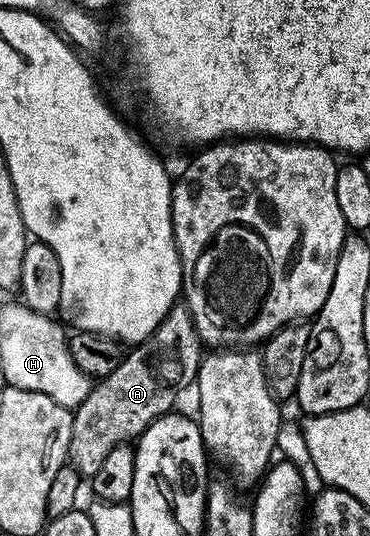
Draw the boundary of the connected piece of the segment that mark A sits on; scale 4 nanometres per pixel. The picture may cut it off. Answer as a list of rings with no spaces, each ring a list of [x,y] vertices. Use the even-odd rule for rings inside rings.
[[[176,303],[159,326],[124,356],[113,375],[102,378],[73,410],[67,455],[80,478],[97,475],[101,462],[113,447],[134,442],[151,425],[176,408],[175,400],[196,384],[205,346],[197,335],[193,315],[186,304]]]

